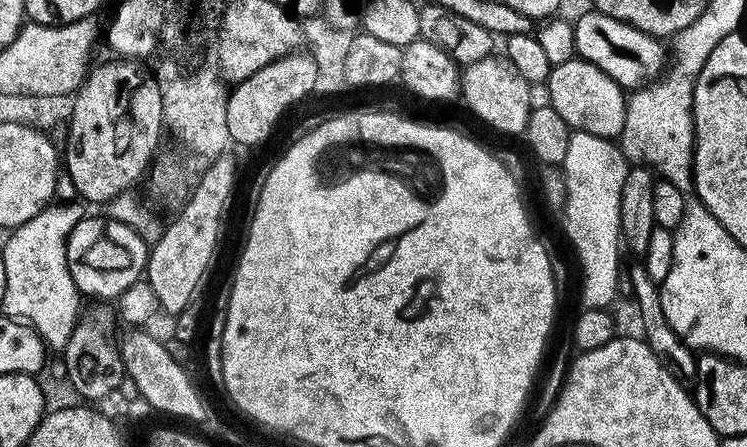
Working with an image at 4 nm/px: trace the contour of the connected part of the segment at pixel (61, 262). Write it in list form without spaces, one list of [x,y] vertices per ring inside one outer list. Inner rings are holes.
[[[53,202],[30,218],[30,222],[11,229],[2,252],[2,259],[6,262],[3,315],[31,324],[52,350],[63,350],[66,346],[82,308],[82,296],[76,287],[76,280],[70,278],[66,246],[68,235],[76,223],[84,219],[86,209],[83,203],[70,203],[74,202]]]

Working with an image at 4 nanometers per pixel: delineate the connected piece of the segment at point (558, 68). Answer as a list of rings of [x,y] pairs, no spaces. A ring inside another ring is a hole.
[[[573,58],[551,67],[546,89],[549,105],[560,114],[569,129],[586,131],[606,139],[619,137],[623,132],[627,108],[625,89],[593,63]]]

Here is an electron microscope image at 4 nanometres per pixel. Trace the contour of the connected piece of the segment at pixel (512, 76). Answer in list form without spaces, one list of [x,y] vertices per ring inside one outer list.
[[[493,54],[482,58],[482,62],[467,65],[462,72],[462,97],[468,108],[484,124],[489,124],[496,132],[518,137],[525,131],[527,120],[534,107],[533,89],[518,72],[507,55]]]

